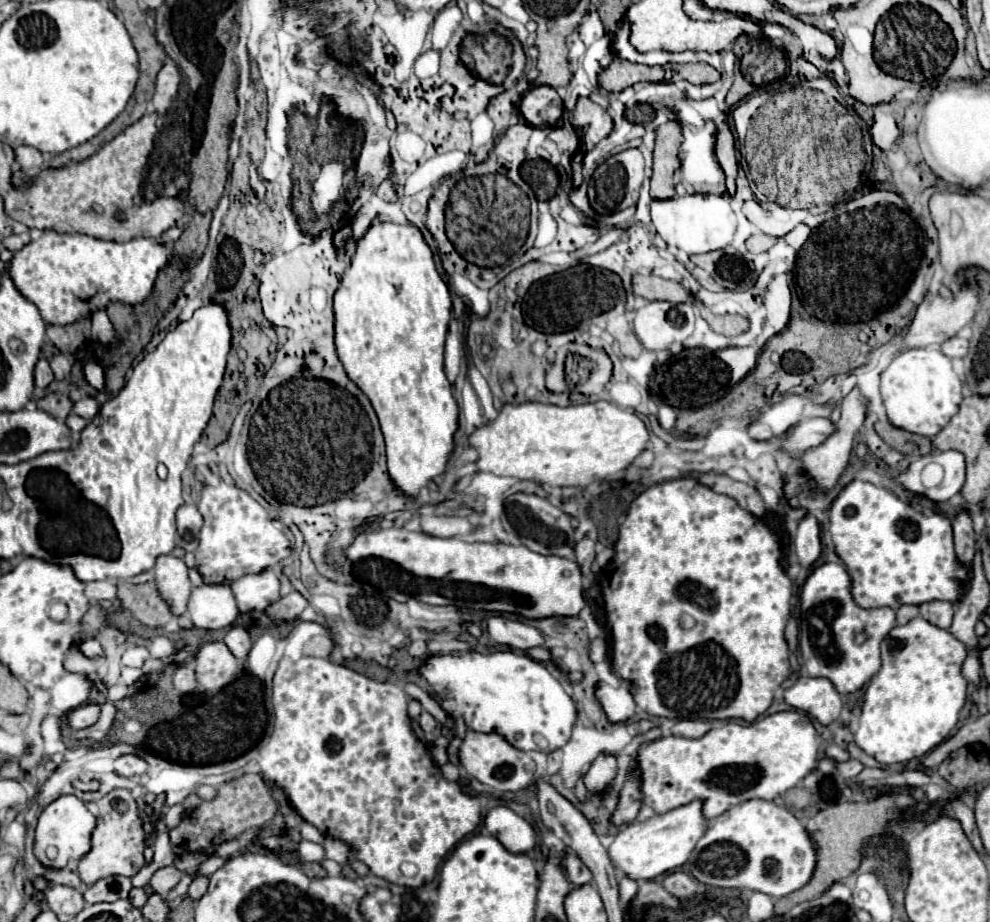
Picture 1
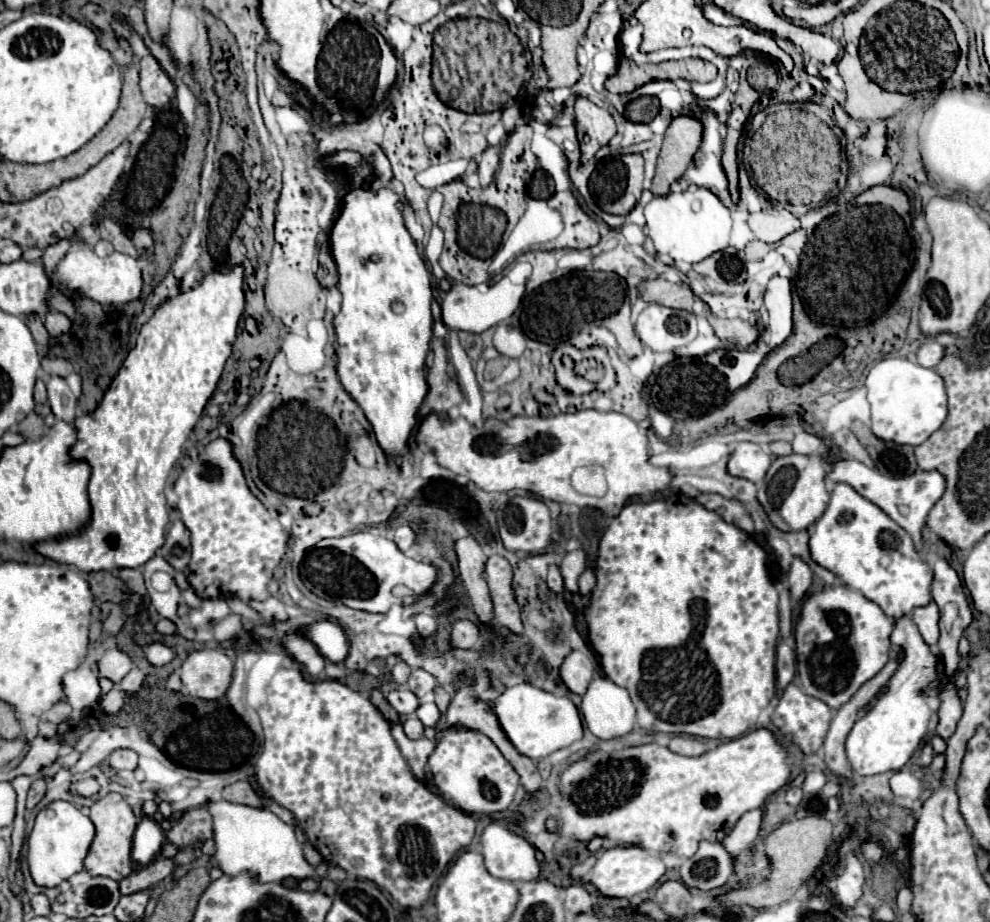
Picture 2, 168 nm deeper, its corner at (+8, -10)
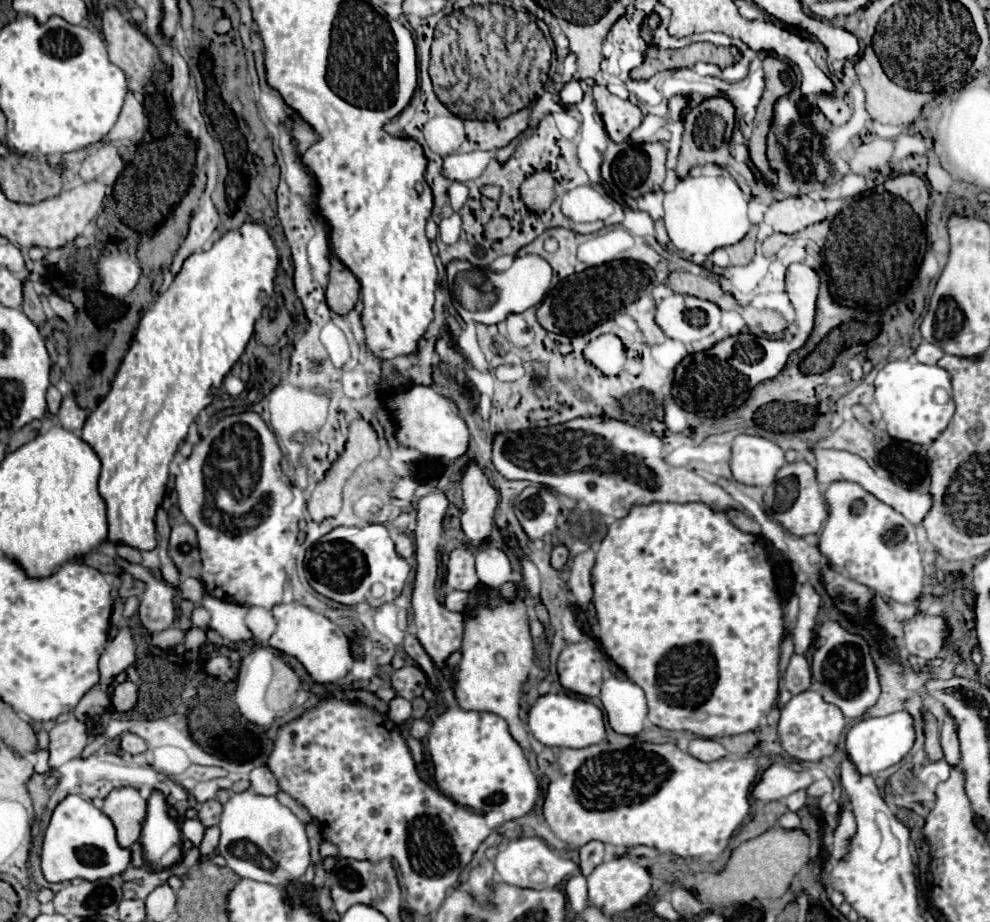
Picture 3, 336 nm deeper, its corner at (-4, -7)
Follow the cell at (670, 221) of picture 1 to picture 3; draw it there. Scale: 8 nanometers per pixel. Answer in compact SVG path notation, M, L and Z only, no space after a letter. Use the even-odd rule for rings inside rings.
M729 174L699 176L699 178L687 176L687 178L679 180L675 190L665 194L665 216L663 216L663 220L665 220L669 240L673 242L673 246L677 250L685 252L687 256L693 256L693 254L705 254L707 256L717 248L737 244L739 240L743 240L743 236L749 232L749 226L751 226L749 216L747 216L747 198Z

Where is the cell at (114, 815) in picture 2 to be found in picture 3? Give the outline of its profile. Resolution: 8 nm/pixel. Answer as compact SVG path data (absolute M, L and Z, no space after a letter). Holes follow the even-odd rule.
M115 788L109 792L103 804L103 812L117 828L117 840L123 848L129 848L139 840L141 826L147 814L147 802L135 788Z

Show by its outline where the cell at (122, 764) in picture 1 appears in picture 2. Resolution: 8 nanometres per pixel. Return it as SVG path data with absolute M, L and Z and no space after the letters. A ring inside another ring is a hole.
M129 749L113 751L109 757L109 765L115 771L135 771L137 769L137 753L129 751Z

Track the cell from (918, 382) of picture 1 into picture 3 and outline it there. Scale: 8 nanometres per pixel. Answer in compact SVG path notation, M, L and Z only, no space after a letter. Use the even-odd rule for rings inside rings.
M921 342L915 350L915 356L919 362L895 360L879 370L875 378L875 402L883 412L883 422L887 426L889 436L893 436L895 440L907 440L913 444L929 446L955 416L953 384L943 368L927 366L937 364L943 356L943 350L939 346Z

